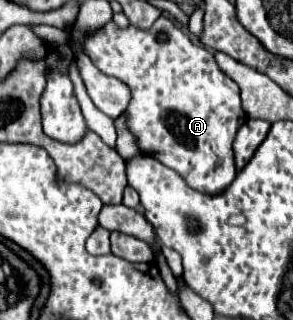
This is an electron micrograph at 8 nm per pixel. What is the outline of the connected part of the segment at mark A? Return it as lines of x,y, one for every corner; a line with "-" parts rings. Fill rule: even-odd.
159,17
155,25
147,31
129,25
127,29
119,29
113,21
99,29
95,35
85,41
87,55
91,61
111,77
125,81
131,87
131,103
127,107
127,125
139,141
143,153
159,159
163,165
175,169
187,185
201,193
221,193
225,191
237,171
233,163
233,139
237,129
247,121
245,111
241,109
239,87
231,81
223,71
219,71
213,53
205,51
199,45
193,45
189,37
167,17
-
167,33
167,39
161,41
159,35

